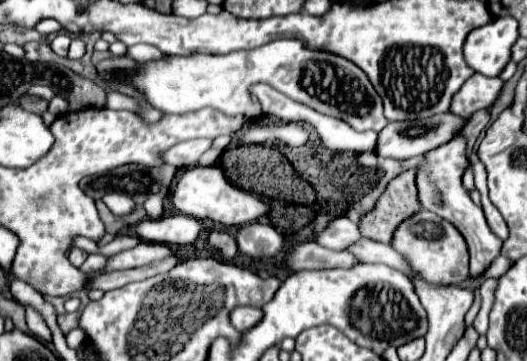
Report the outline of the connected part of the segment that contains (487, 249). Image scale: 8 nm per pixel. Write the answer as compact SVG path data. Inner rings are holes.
M459 132L451 141L426 154L425 162L419 166L419 172L417 172L417 188L419 188L419 202L423 210L431 210L437 216L453 222L459 228L459 232L465 236L469 254L471 254L469 278L475 280L475 278L481 278L483 272L491 266L491 262L501 254L503 240L489 230L483 210L475 206L475 202L469 198L467 190L461 184L461 176L467 164L469 160L465 156L465 137L462 132Z

